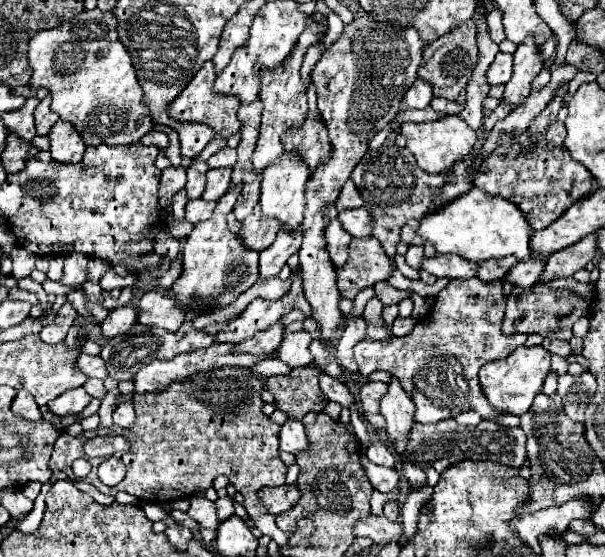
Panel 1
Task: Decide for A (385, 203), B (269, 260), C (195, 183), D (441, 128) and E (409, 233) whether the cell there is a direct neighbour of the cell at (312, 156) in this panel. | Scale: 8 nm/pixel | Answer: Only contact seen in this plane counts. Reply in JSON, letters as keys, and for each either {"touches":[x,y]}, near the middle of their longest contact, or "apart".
{"A":"apart","B":"apart","C":"apart","D":"apart","E":"apart"}

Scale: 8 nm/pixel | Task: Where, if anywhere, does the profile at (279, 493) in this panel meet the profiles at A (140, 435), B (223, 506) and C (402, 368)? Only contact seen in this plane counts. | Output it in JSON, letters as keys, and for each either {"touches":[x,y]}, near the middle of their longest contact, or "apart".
{"A":{"touches":[262,502]},"B":"apart","C":"apart"}

